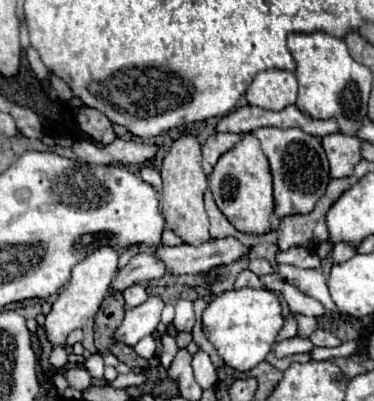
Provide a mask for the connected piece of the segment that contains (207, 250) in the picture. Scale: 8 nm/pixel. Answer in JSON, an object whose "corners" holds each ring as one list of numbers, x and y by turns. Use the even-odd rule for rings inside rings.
{"corners":[[220,238,210,240,200,248,188,244,180,244,174,248,154,246,154,252,156,256,160,256,160,260,164,260,164,264,168,264,168,274,182,276,182,274,202,274,216,266,230,264,238,260,242,254,246,254,248,248,240,244,236,238]]}

